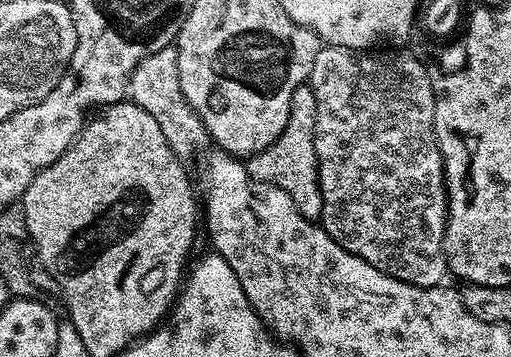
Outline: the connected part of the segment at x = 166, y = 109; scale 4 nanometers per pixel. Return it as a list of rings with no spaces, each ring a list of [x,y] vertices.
[[[171,45],[162,51],[146,55],[136,65],[136,69],[130,75],[128,88],[129,102],[140,105],[144,113],[148,113],[160,125],[160,133],[164,133],[164,141],[176,153],[176,157],[183,161],[201,156],[207,150],[211,137],[206,132],[206,126],[201,117],[188,105],[184,97],[184,89],[180,89],[180,65],[178,64],[178,48]]]

